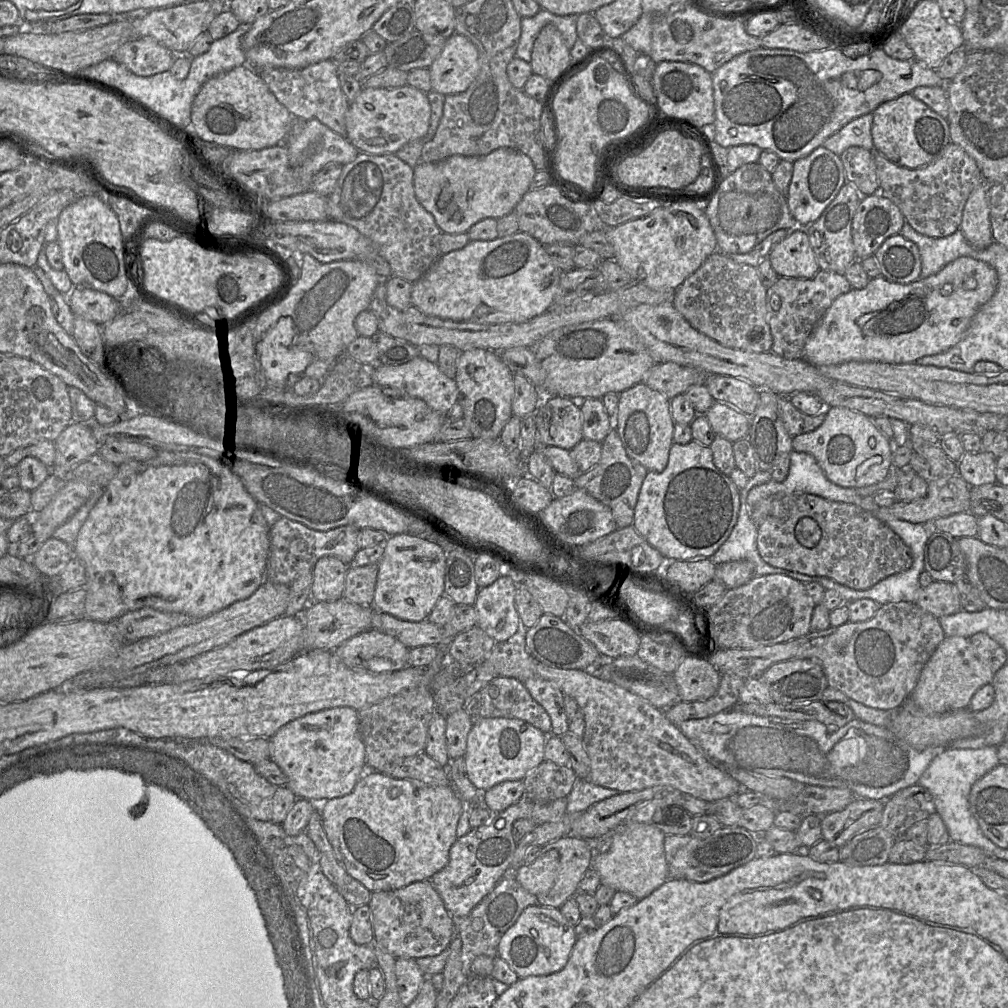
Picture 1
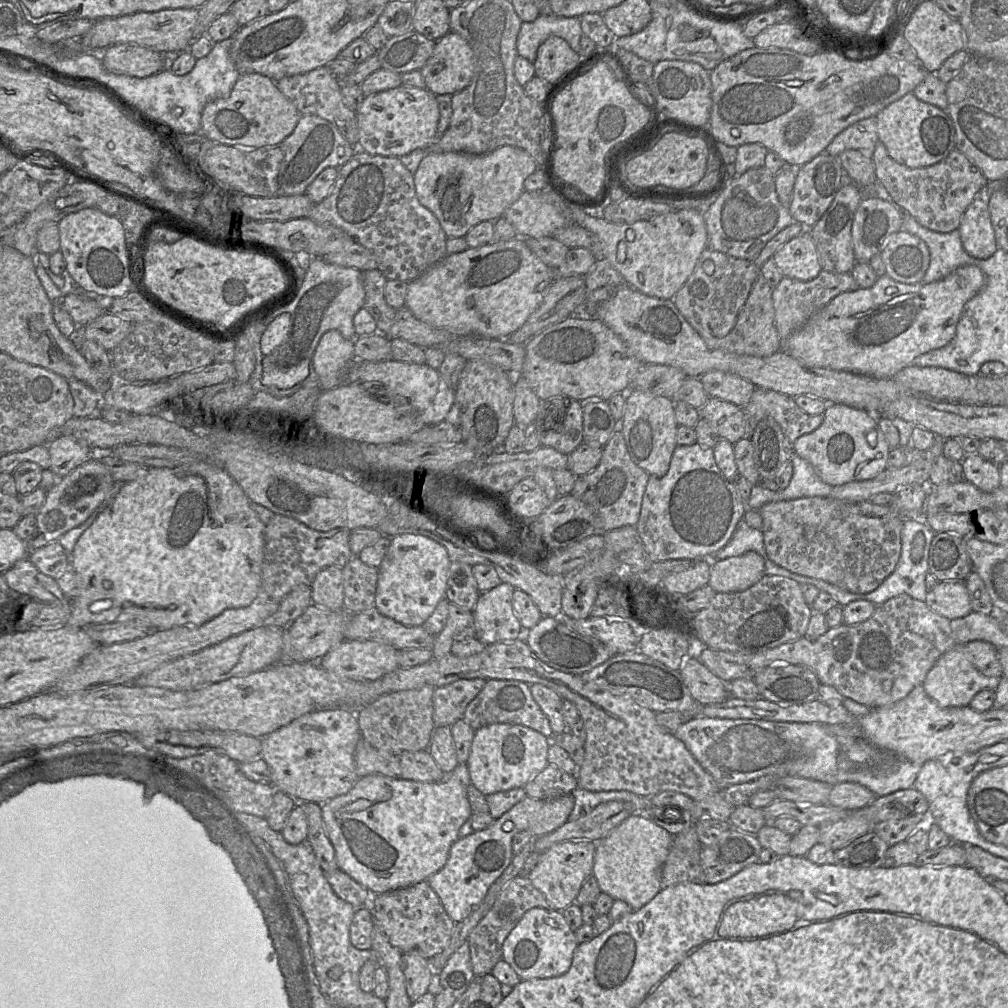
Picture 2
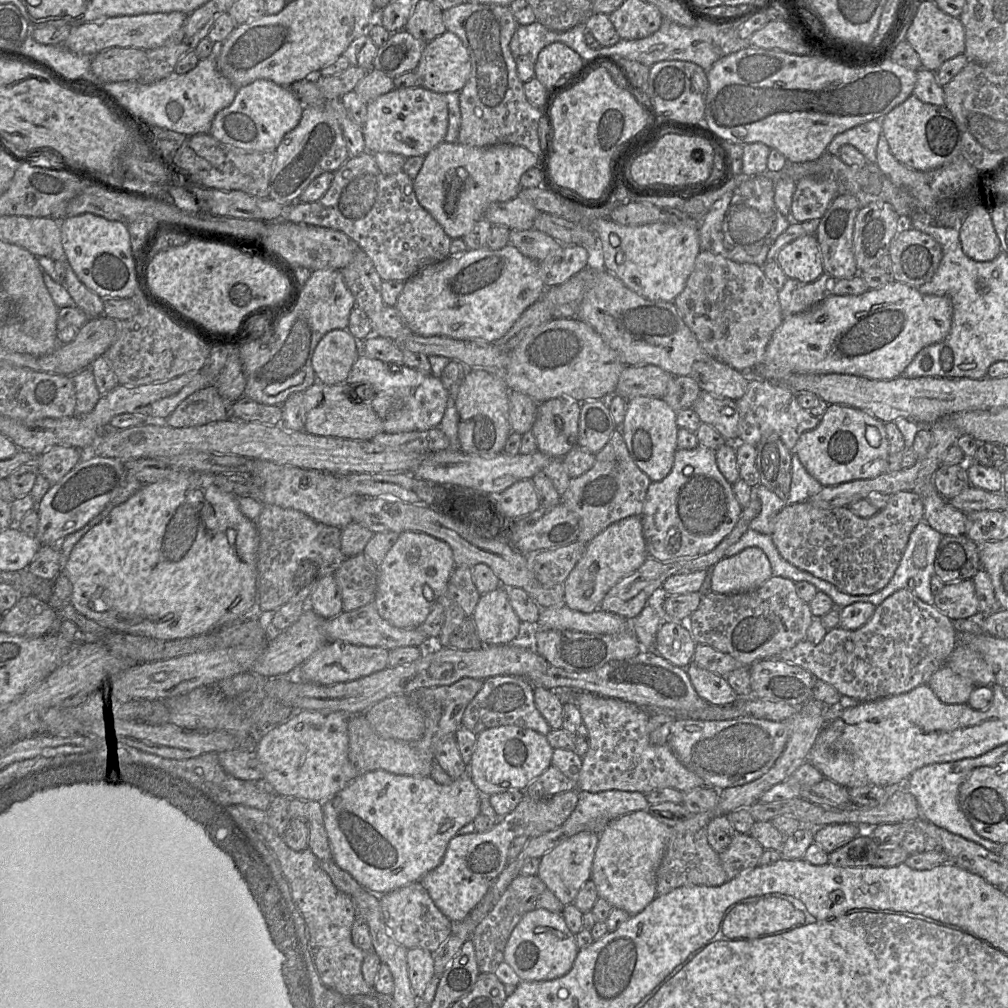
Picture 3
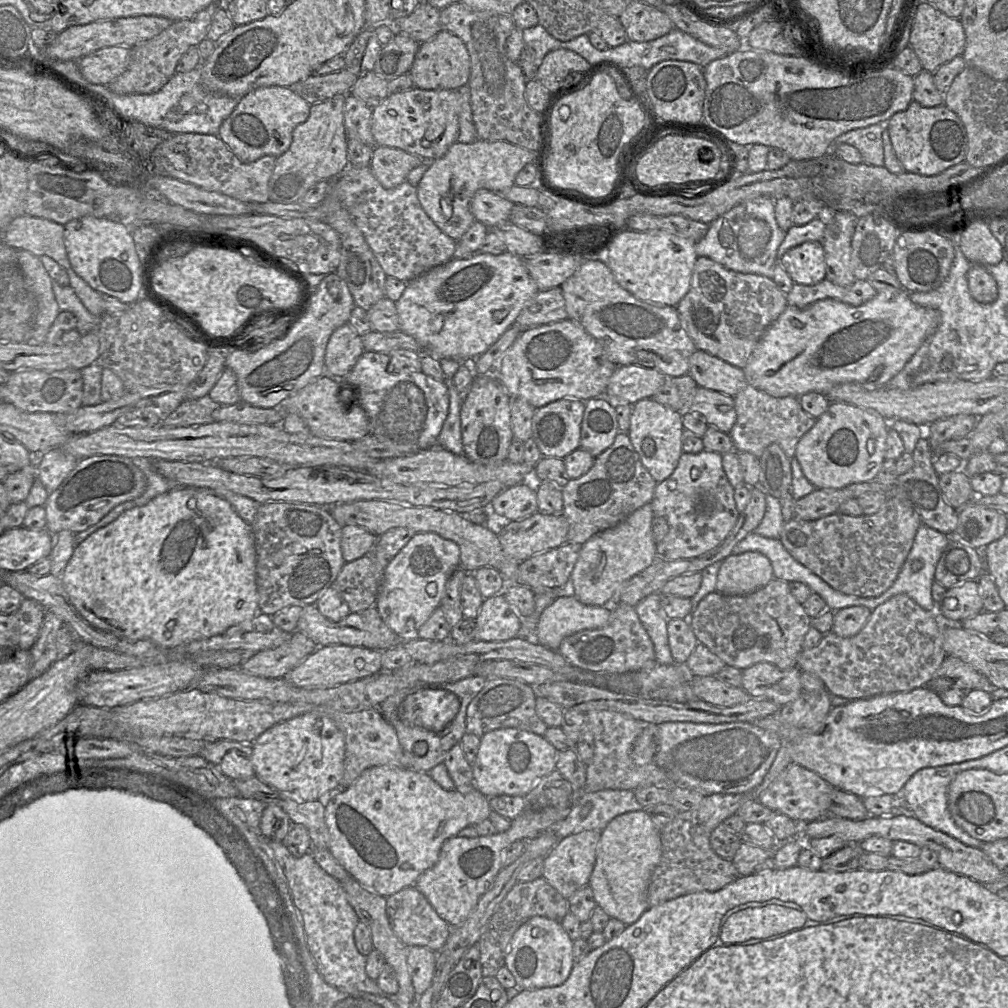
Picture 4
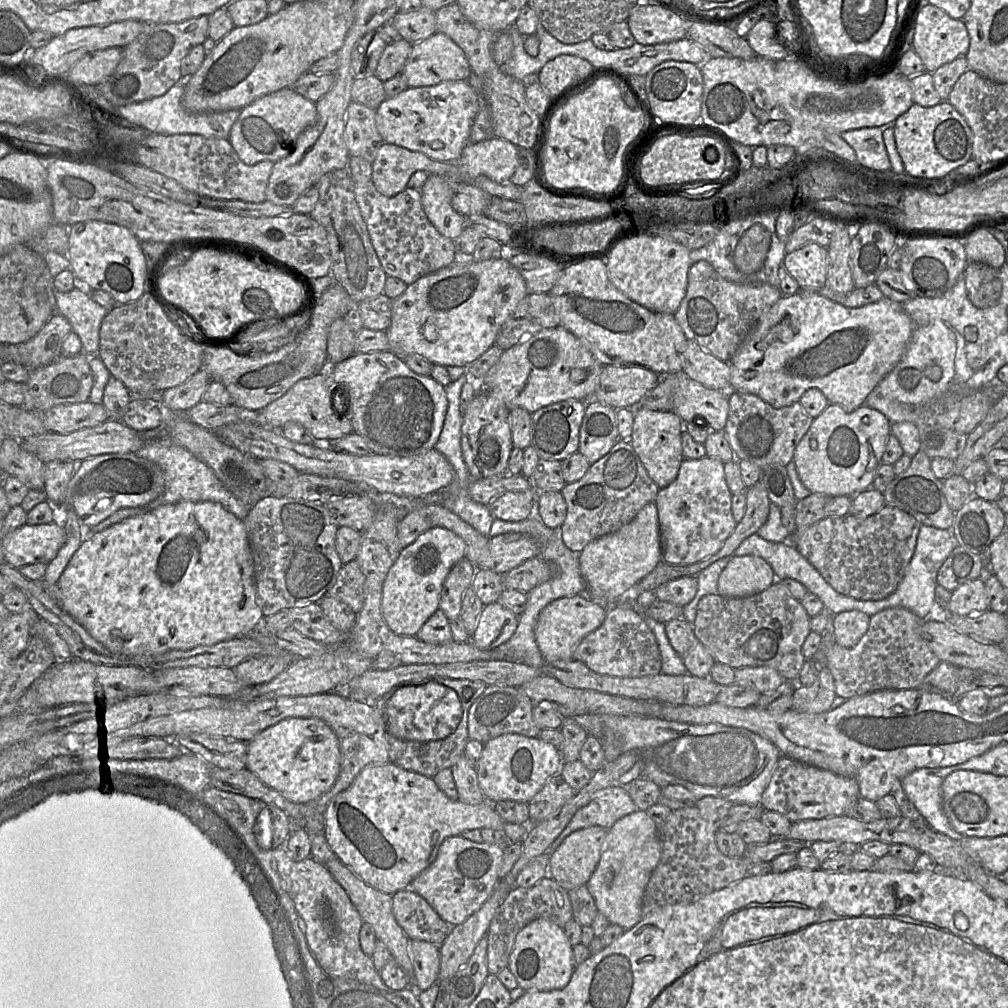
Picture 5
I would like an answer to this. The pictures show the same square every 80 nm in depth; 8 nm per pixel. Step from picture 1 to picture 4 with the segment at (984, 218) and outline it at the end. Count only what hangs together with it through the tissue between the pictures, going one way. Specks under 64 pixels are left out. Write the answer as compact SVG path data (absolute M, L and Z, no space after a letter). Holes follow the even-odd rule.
M974 221L958 235L960 249L972 264L996 265L1003 260L1002 247L991 233L989 222Z

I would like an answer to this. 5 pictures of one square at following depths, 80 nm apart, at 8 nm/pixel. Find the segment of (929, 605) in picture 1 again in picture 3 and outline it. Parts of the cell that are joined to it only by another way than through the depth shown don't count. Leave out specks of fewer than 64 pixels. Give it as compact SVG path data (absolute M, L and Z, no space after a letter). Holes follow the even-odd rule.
M972 579L945 584L941 592L934 596L933 606L952 621L979 616L978 600Z

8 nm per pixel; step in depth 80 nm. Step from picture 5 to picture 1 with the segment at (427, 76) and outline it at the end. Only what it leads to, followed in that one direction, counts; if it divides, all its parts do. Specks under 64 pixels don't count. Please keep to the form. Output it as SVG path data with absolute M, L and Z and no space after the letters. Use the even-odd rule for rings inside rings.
M454 33L428 69L433 91L443 95L462 93L479 72L477 47L467 37Z

